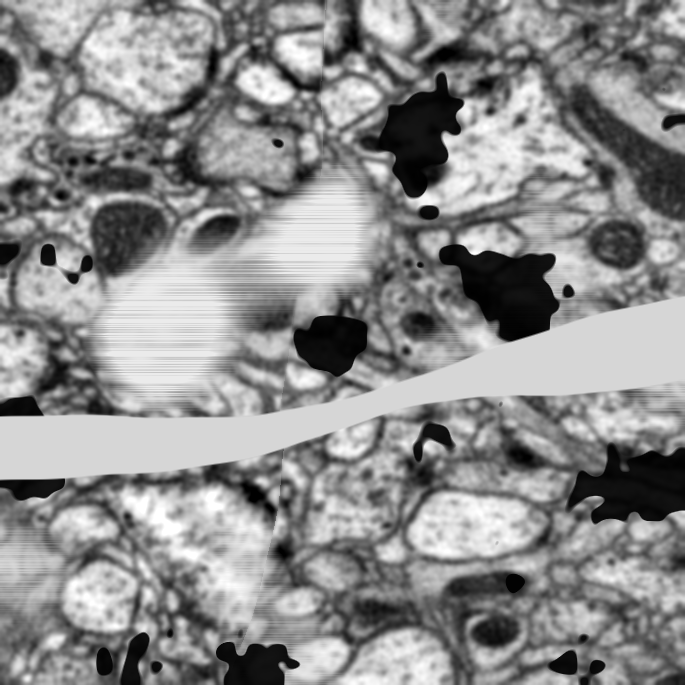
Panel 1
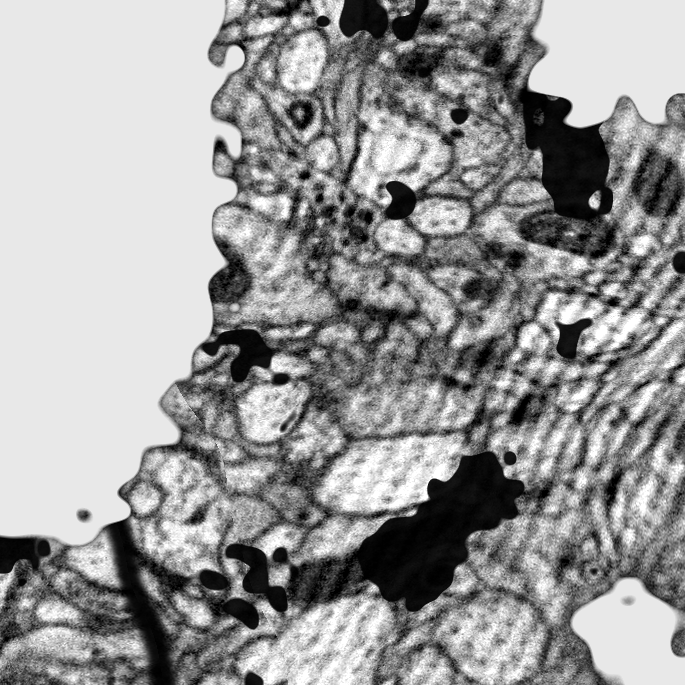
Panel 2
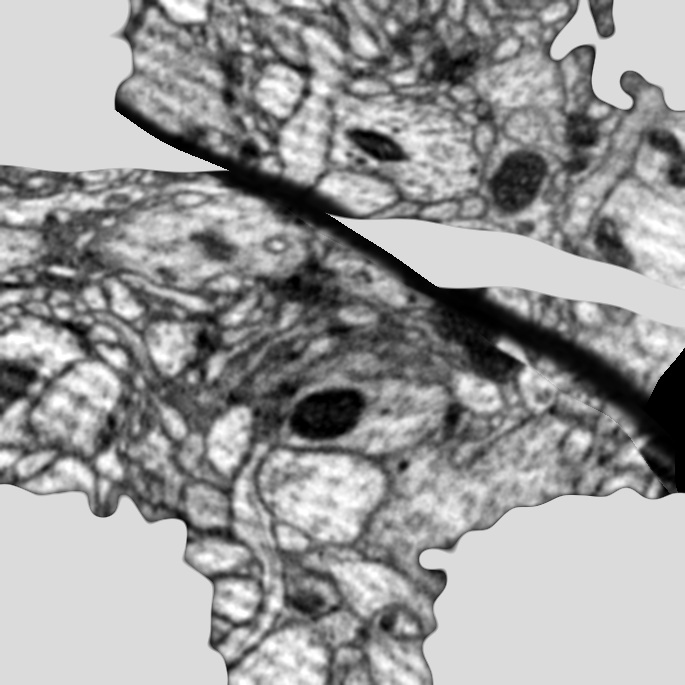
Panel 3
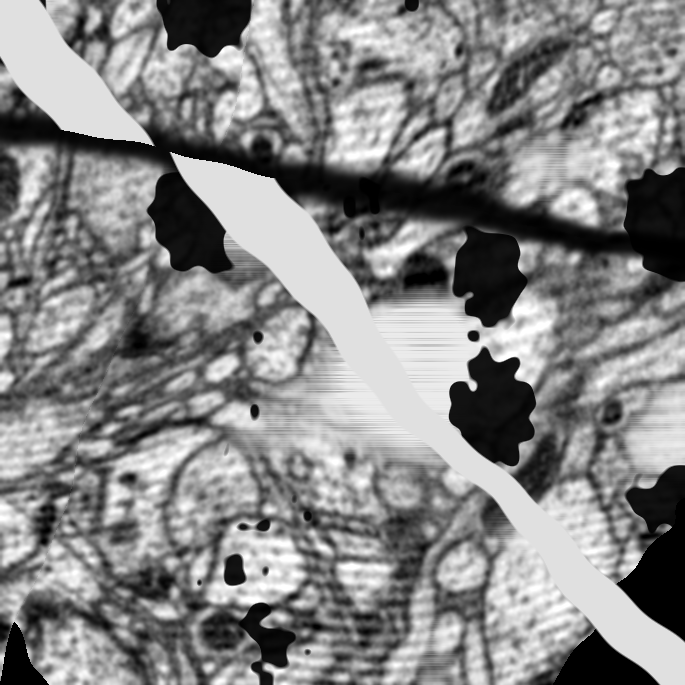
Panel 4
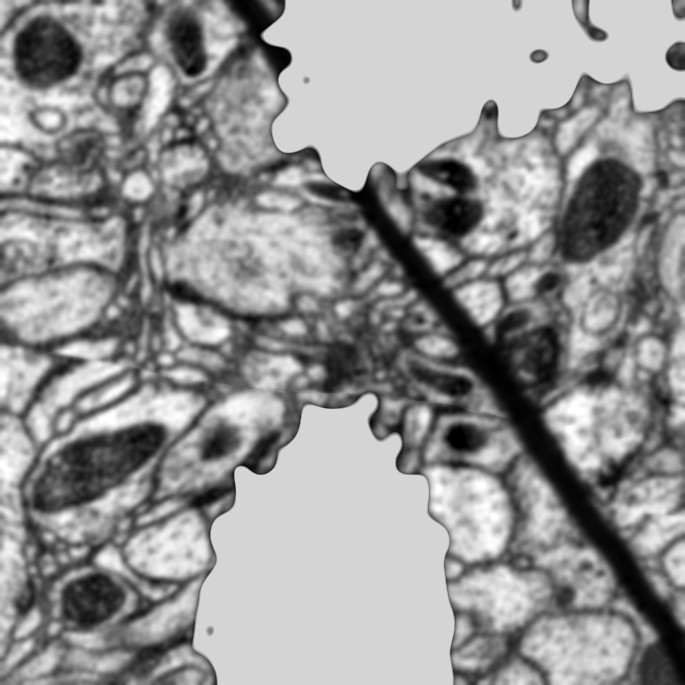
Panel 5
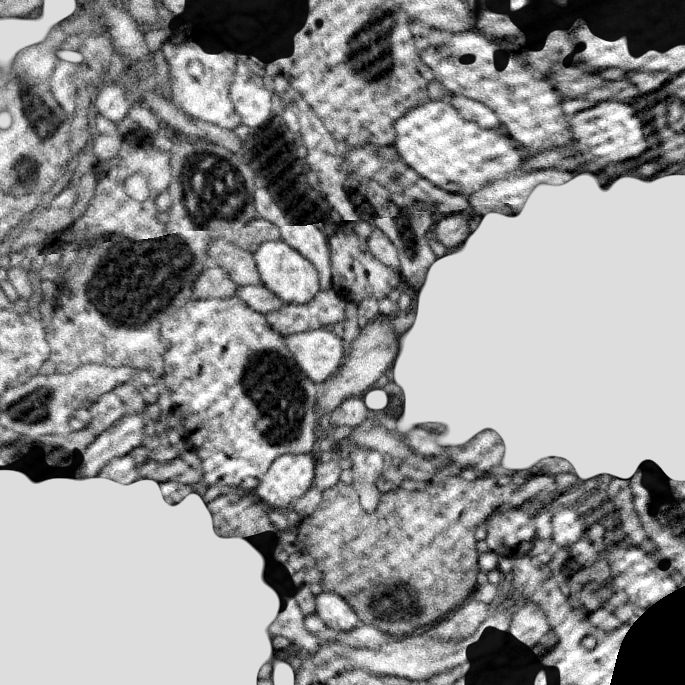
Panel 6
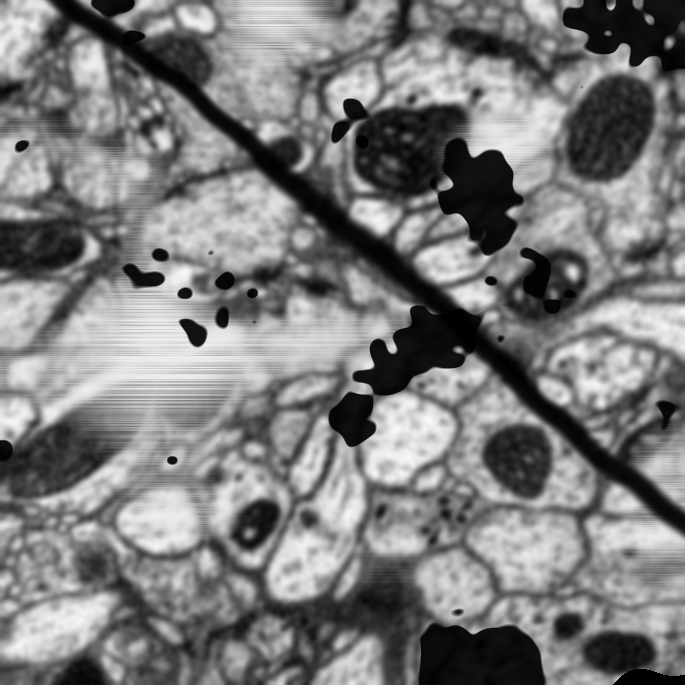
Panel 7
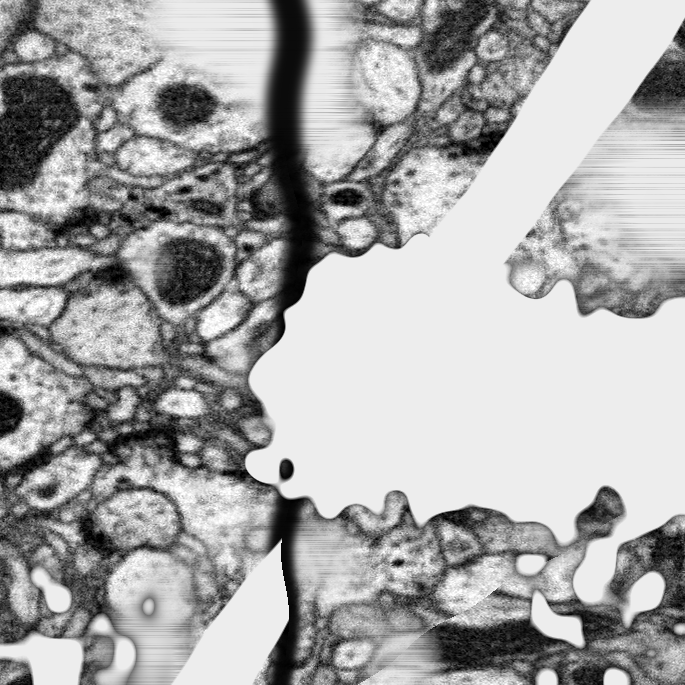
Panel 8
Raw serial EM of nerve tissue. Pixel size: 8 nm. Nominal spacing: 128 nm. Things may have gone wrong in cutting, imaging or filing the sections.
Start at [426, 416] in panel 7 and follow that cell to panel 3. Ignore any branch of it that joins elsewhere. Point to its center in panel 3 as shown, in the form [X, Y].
[329, 499]

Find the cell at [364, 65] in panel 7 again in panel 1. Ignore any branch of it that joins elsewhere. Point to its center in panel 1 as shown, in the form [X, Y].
[345, 100]

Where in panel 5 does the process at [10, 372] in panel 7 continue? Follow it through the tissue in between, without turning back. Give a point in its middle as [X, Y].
[59, 392]

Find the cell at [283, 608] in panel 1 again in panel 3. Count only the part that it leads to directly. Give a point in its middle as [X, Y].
[288, 539]

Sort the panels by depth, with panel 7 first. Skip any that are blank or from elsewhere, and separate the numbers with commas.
7, 6, 5, 3, 4, 2, 8, 1

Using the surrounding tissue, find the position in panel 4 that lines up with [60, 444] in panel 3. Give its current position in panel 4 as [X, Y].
[225, 523]

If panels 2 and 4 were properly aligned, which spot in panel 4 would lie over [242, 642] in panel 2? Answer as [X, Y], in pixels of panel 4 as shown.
[441, 562]

